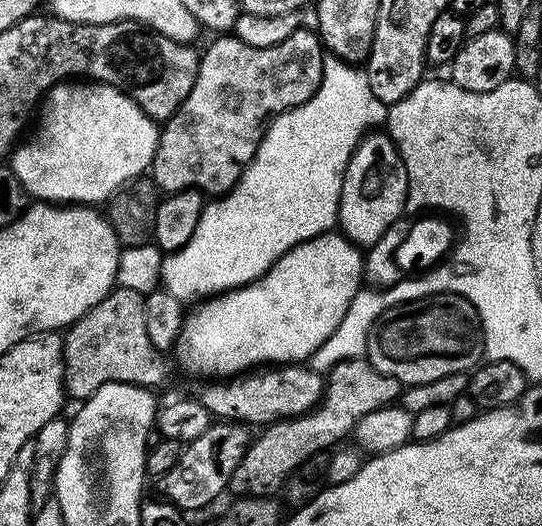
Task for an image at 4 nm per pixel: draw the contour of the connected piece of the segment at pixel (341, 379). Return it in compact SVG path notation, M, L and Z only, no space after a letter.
M365 357L349 358L336 364L325 379L322 401L317 409L301 418L274 422L259 433L262 434L259 438L257 435L251 441L240 464L236 464L236 472L232 472L229 493L243 498L277 495L285 487L288 476L292 476L292 472L296 472L308 456L337 447L341 438L349 439L353 435L354 425L361 418L373 410L395 405L401 399L403 389L400 380L384 376L384 372L377 370Z

